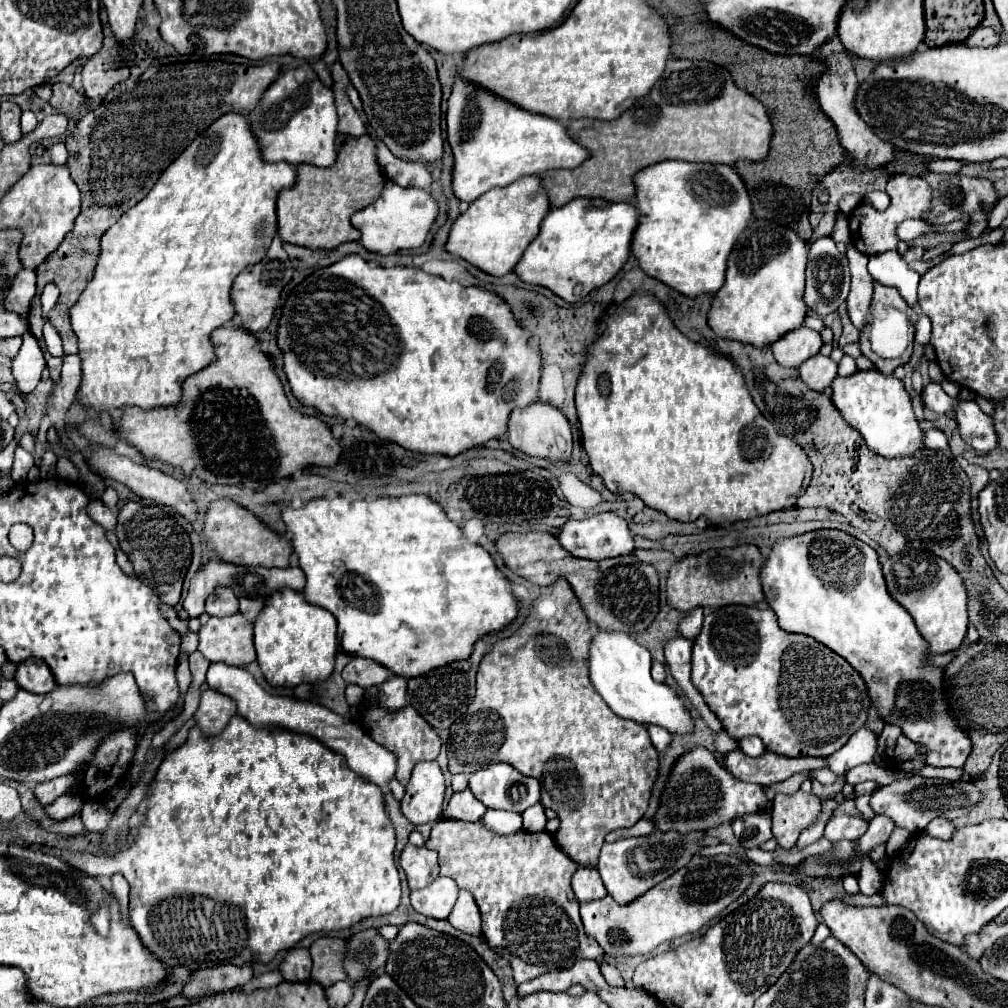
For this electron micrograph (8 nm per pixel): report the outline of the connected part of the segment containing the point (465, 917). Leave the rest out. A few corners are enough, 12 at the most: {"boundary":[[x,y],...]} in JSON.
{"boundary":[[460,889],[448,921],[464,933],[480,935],[474,897]]}

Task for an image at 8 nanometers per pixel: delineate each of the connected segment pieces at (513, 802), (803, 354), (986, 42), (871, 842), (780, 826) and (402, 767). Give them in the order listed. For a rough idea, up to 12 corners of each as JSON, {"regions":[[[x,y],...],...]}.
{"regions":[[[508,763],[472,773],[470,791],[490,809],[522,813],[538,781]],[[808,327],[788,331],[772,345],[780,365],[798,367],[822,347]],[[978,25],[966,47],[990,47],[1000,43],[1000,35]],[[876,815],[868,831],[854,841],[856,853],[886,843],[894,823]],[[814,793],[772,801],[772,833],[792,849],[822,813]],[[362,703],[358,725],[398,759],[406,787],[416,763],[440,753],[440,737],[410,705]]]}

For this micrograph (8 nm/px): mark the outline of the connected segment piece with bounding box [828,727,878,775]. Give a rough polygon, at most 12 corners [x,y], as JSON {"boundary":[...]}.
{"boundary":[[862,727],[828,757],[828,769],[844,775],[872,763],[876,733]]}

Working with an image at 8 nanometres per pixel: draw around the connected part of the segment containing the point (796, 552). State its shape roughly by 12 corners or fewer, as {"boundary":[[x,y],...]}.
{"boundary":[[780,537],[760,571],[784,631],[842,655],[882,719],[962,767],[942,669],[876,551]]}

